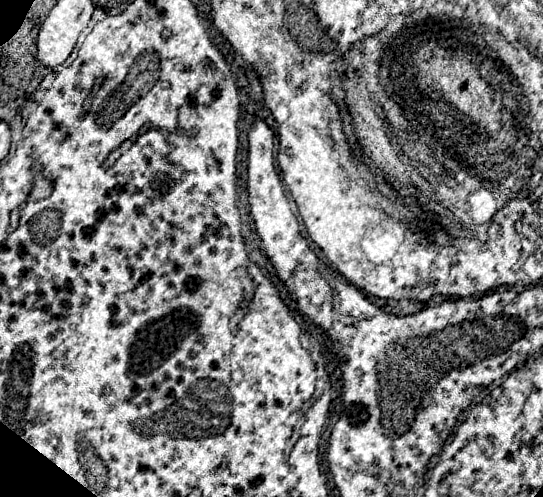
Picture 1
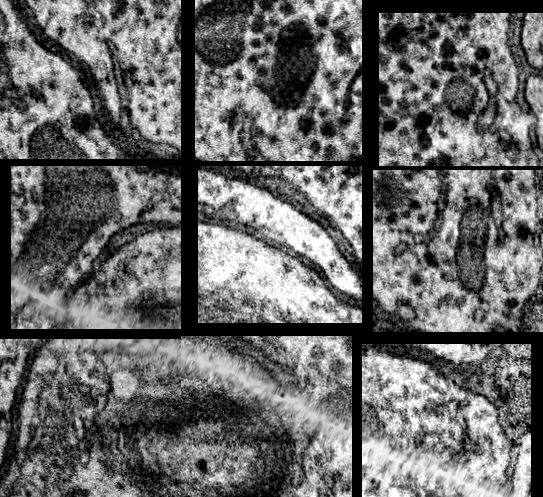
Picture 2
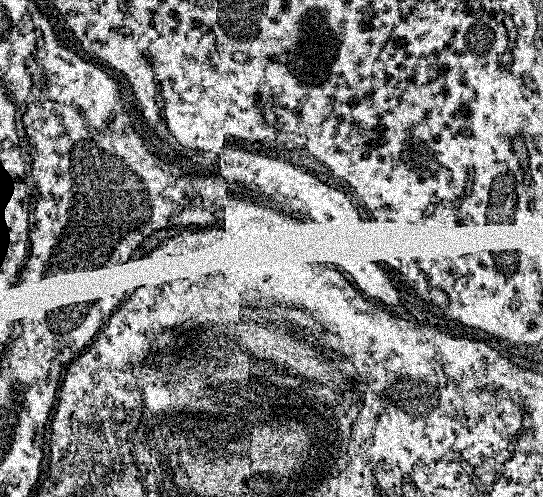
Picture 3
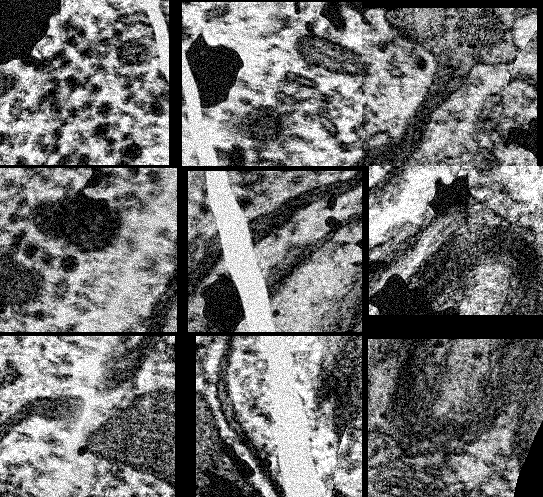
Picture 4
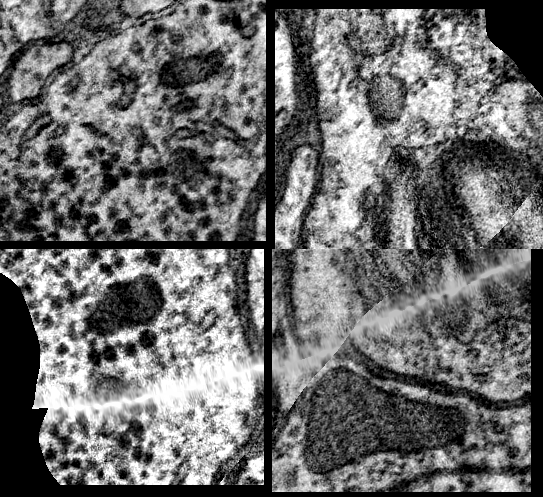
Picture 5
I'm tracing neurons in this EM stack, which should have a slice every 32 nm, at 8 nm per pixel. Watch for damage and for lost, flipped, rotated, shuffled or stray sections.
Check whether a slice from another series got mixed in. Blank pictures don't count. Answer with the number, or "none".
none

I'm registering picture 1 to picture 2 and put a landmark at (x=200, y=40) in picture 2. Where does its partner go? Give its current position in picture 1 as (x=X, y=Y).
(x=222, y=416)

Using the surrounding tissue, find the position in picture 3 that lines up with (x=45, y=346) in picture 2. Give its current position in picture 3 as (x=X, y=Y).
(x=78, y=363)

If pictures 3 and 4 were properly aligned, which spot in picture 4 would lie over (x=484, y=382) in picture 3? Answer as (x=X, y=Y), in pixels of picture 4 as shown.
(x=469, y=124)

